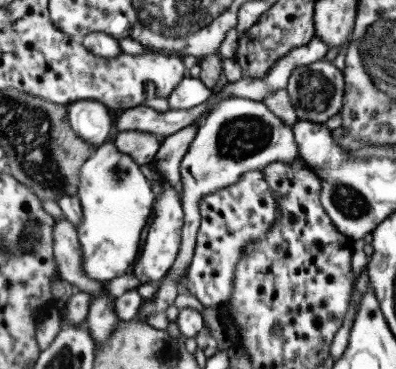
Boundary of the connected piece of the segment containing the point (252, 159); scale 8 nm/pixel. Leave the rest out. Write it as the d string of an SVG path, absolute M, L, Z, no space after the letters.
M237 96L217 100L217 103L203 117L190 142L187 154L181 160L182 199L180 201L184 210L184 225L177 258L165 276L164 282L159 284L155 297L152 300L143 300L141 310L134 318L136 321L146 323L147 314L166 310L175 304L175 299L181 293L178 278L188 270L194 257L196 236L201 222L199 212L201 199L216 190L235 184L246 172L263 170L269 164L277 162L289 165L306 164L299 156L299 147L295 142L292 126L275 116L260 102L237 98Z

